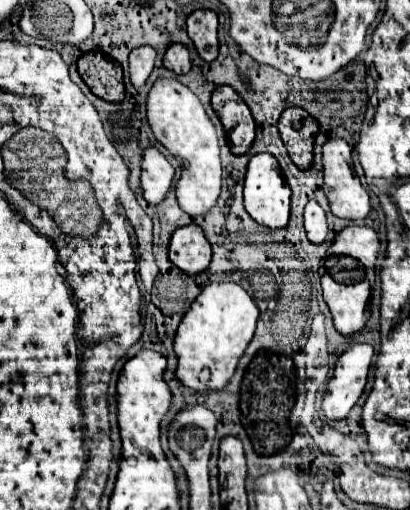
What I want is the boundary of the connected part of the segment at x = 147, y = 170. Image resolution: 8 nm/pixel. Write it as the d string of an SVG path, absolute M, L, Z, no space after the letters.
M147 147L145 157L141 161L143 199L151 205L161 203L165 193L171 187L173 175L175 175L175 169L171 167L171 163L155 147Z

